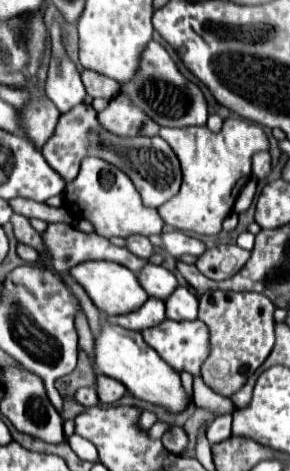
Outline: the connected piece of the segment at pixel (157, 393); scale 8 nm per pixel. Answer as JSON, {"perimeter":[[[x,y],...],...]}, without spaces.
{"perimeter":[[[106,314],[102,318],[102,332],[96,336],[96,368],[100,374],[110,376],[118,382],[122,382],[128,392],[140,400],[146,400],[154,406],[160,406],[168,410],[170,414],[180,414],[186,410],[186,406],[192,402],[192,396],[184,390],[180,382],[180,374],[170,368],[156,350],[148,348],[148,344],[142,340],[140,332],[130,332],[114,324],[106,324]]]}

